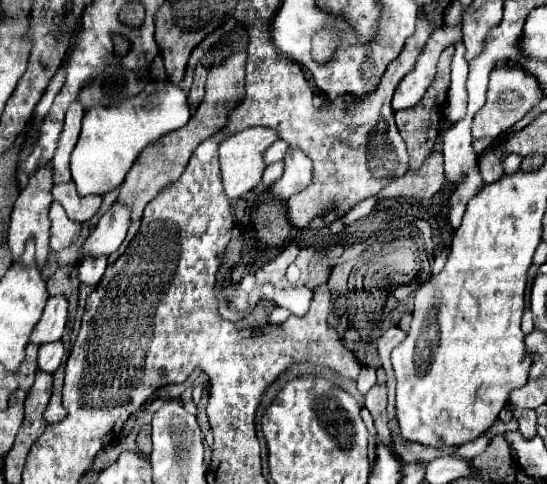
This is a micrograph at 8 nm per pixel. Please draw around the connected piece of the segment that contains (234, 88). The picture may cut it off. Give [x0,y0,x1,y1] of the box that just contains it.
[117,53,247,221]

